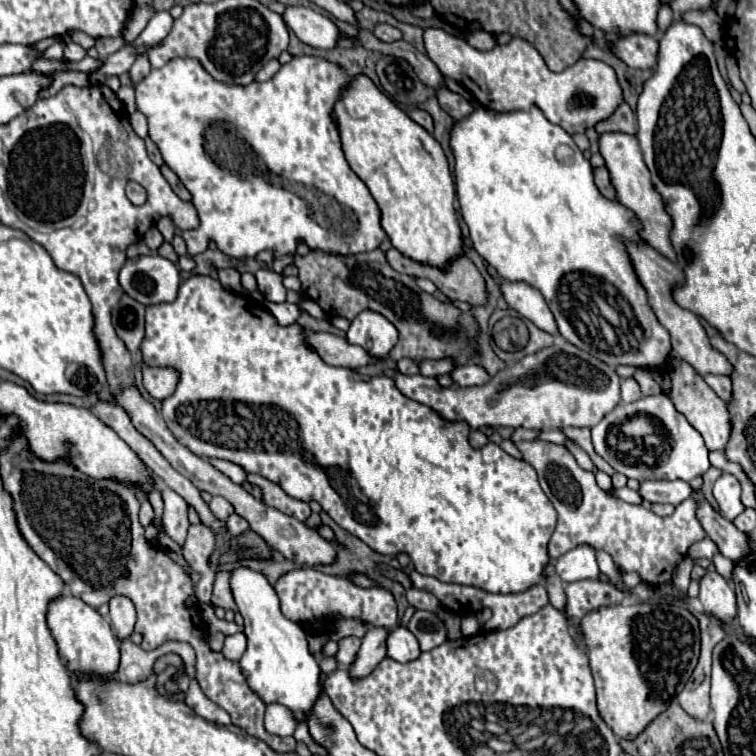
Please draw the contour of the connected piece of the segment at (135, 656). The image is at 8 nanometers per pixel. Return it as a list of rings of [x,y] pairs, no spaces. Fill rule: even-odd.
[[[130,639],[120,641],[120,669],[116,671],[116,679],[122,683],[138,683],[152,675],[152,665],[160,655],[178,653],[184,649],[184,643],[172,641],[164,643],[154,651],[144,651],[140,645],[134,645]]]

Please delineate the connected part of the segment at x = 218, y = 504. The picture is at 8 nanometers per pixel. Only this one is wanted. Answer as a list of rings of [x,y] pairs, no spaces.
[[[212,497],[210,509],[212,509],[212,513],[214,513],[216,517],[220,517],[220,519],[228,519],[228,517],[234,513],[232,505],[230,505],[224,497]]]

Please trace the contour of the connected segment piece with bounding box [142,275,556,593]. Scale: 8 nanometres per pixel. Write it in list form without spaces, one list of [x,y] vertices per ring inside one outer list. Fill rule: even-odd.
[[[194,275],[190,277],[188,281],[182,281],[180,285],[180,291],[178,291],[178,297],[174,303],[160,303],[160,305],[154,305],[154,307],[146,307],[146,337],[142,341],[142,355],[144,355],[144,361],[174,361],[174,367],[180,371],[180,383],[176,387],[176,391],[162,401],[162,417],[166,421],[166,427],[170,429],[170,433],[176,437],[178,443],[182,443],[184,447],[188,447],[192,453],[200,455],[200,457],[218,457],[218,459],[226,459],[226,461],[232,461],[232,463],[238,463],[240,467],[246,469],[246,473],[260,473],[262,477],[268,477],[270,481],[274,483],[280,483],[280,487],[290,495],[290,497],[296,497],[296,499],[302,499],[302,501],[310,501],[310,499],[316,499],[322,509],[340,525],[344,527],[346,531],[350,531],[352,535],[360,537],[370,549],[378,551],[378,553],[384,553],[384,555],[398,555],[398,553],[408,553],[408,557],[412,559],[414,567],[418,573],[422,575],[430,575],[430,577],[436,577],[440,581],[446,581],[446,583],[458,583],[458,585],[472,585],[472,587],[478,587],[478,589],[484,589],[488,593],[522,593],[524,589],[532,589],[532,585],[538,585],[544,581],[544,569],[546,565],[550,563],[550,557],[548,557],[548,541],[550,541],[550,535],[556,527],[556,509],[552,507],[552,503],[548,501],[548,497],[544,495],[544,491],[540,489],[540,483],[538,483],[538,477],[536,477],[536,471],[532,469],[530,463],[522,461],[522,459],[516,459],[512,455],[508,455],[500,445],[496,443],[486,443],[484,447],[480,449],[474,449],[468,445],[468,425],[466,423],[448,423],[444,421],[436,411],[432,411],[430,407],[422,405],[422,403],[416,403],[408,397],[404,397],[398,389],[396,389],[396,383],[394,379],[382,375],[382,377],[364,377],[352,369],[344,369],[344,367],[330,367],[326,365],[314,351],[306,349],[304,341],[302,341],[302,329],[294,323],[290,327],[280,327],[274,317],[266,311],[266,307],[246,295],[234,295],[232,291],[226,291],[218,279],[212,279],[212,277],[204,277],[204,275]]]

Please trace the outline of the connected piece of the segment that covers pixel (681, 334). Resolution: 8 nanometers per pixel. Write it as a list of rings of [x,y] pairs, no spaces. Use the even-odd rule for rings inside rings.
[[[622,239],[622,241],[624,241],[624,245],[626,245],[626,249],[628,249],[628,255],[630,255],[630,259],[632,259],[634,273],[636,273],[640,285],[642,285],[642,287],[646,289],[646,293],[648,293],[650,309],[654,311],[654,315],[656,315],[656,319],[660,321],[660,325],[670,333],[670,341],[672,341],[674,355],[680,357],[680,359],[684,359],[684,361],[688,361],[688,363],[690,363],[698,373],[702,373],[702,375],[706,375],[706,373],[730,375],[730,373],[732,373],[732,365],[728,363],[728,359],[726,359],[722,353],[718,353],[718,351],[714,351],[714,349],[710,347],[708,335],[706,335],[704,327],[700,325],[700,319],[698,319],[692,311],[680,307],[680,305],[672,299],[672,295],[670,295],[672,285],[674,285],[676,281],[682,281],[682,279],[684,279],[680,267],[678,267],[676,263],[672,263],[668,257],[660,255],[656,249],[652,249],[646,241],[626,241],[626,239]]]

